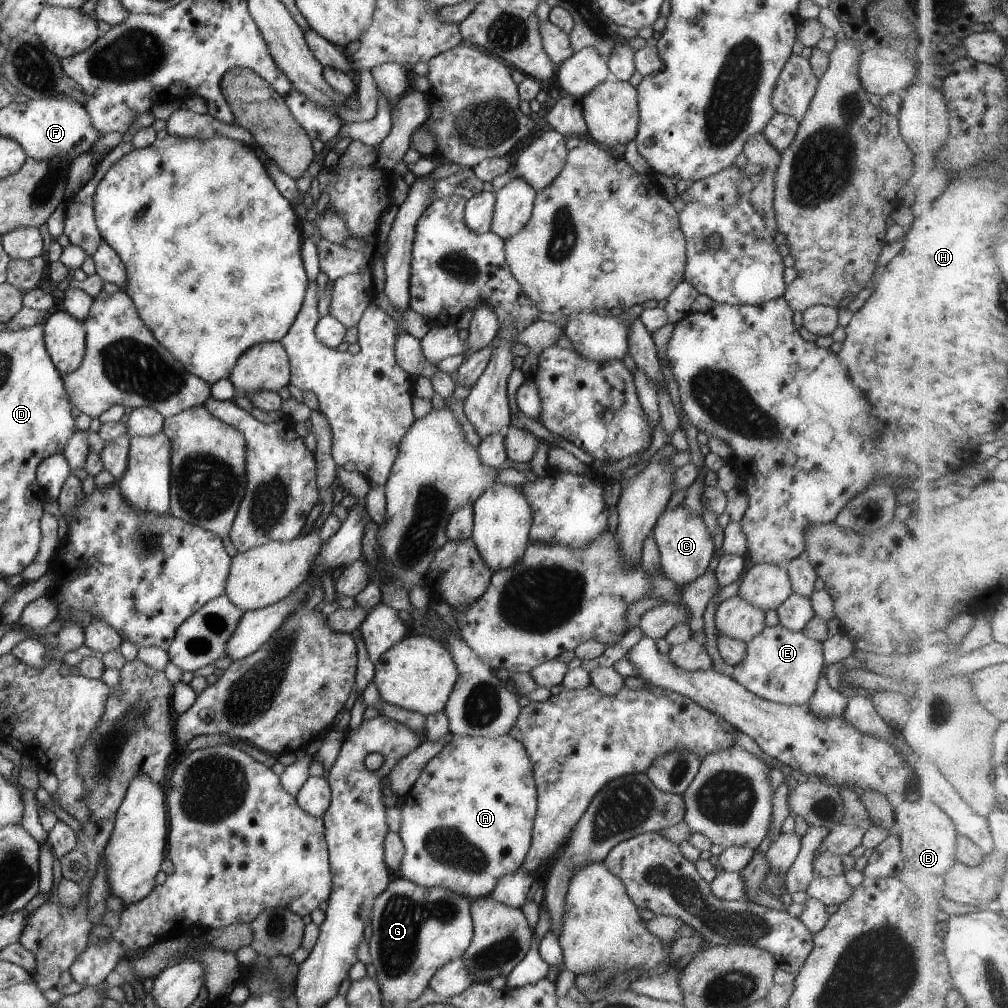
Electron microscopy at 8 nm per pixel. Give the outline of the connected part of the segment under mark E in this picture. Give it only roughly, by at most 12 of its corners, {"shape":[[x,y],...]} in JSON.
{"shape":[[764,627],[730,677],[774,703],[807,703],[821,642]]}

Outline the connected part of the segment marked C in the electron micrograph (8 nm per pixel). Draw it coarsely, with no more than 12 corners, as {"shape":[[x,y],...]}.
{"shape":[[681,504],[651,533],[660,570],[677,586],[715,560],[701,515]]}

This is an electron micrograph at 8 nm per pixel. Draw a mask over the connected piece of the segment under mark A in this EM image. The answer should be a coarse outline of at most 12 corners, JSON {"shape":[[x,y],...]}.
{"shape":[[453,735],[403,796],[397,874],[485,897],[529,850],[523,745]]}

